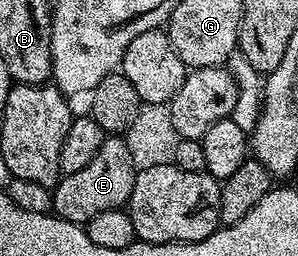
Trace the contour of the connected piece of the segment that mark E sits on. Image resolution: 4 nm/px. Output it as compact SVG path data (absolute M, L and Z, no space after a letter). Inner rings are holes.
M105 138L102 149L98 149L94 161L90 161L86 169L78 169L78 173L64 175L56 184L52 193L52 211L62 219L86 225L90 217L98 217L98 213L106 213L106 209L121 209L132 196L137 170L126 139Z

